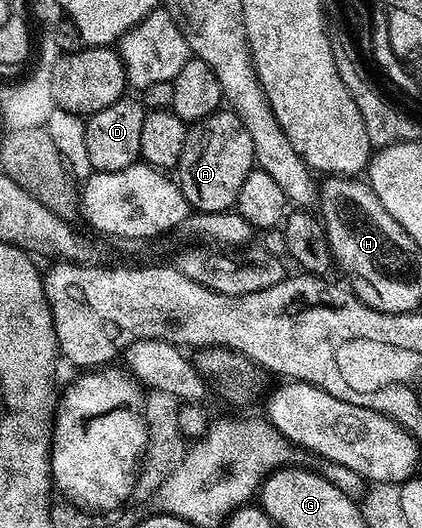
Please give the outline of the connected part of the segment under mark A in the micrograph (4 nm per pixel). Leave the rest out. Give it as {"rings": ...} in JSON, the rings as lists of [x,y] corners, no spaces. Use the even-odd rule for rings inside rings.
{"rings":[[[231,109],[215,111],[191,124],[178,168],[178,182],[189,208],[206,213],[233,210],[238,189],[242,189],[242,181],[254,170],[255,161],[254,141],[250,141],[246,125]]]}

